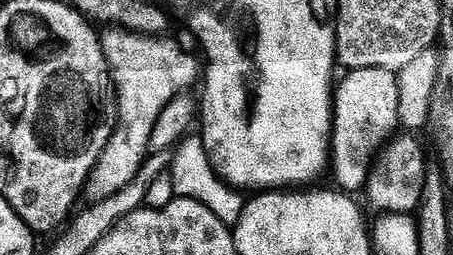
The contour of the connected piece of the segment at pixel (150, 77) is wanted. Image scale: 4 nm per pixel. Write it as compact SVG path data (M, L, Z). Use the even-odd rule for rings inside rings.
M119 29L108 30L108 35L103 39L103 51L107 54L106 66L113 76L114 86L117 88L117 99L119 95L119 119L123 122L123 143L116 147L111 147L101 155L101 167L103 171L103 187L108 193L120 191L126 183L131 182L140 174L139 166L143 163L143 155L148 154L147 146L153 133L153 125L161 117L161 113L170 103L174 103L180 98L195 82L200 82L199 59L190 55L188 51L182 51L178 42L172 41L167 37L146 37L144 35L133 35Z

